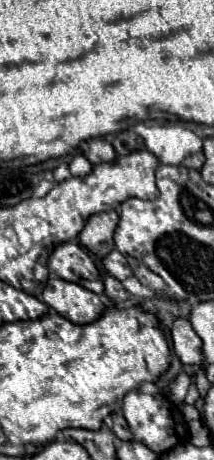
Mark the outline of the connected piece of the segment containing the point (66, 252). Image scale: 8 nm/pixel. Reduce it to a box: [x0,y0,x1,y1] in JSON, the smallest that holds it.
[49,243,99,281]

